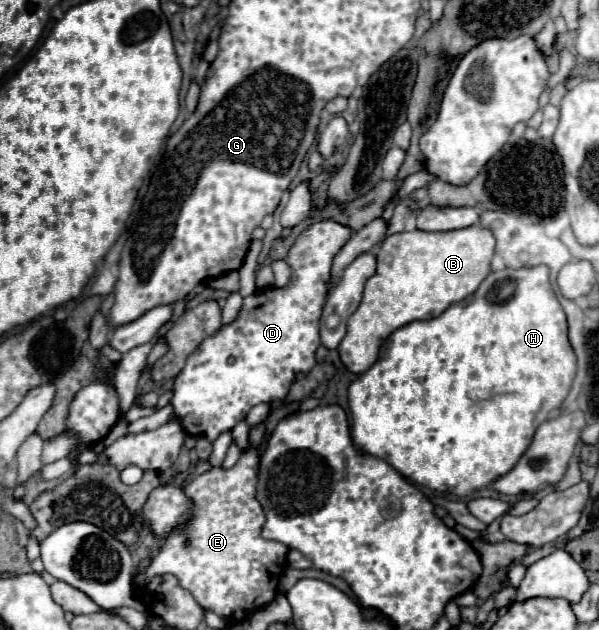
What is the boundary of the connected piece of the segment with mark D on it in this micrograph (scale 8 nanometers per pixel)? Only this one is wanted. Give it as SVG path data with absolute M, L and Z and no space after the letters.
M319 220L309 224L293 242L285 262L289 264L293 276L287 286L283 288L265 288L255 290L253 294L243 298L243 308L239 316L231 324L223 324L213 336L207 336L199 348L189 356L185 368L175 376L173 382L173 416L171 420L177 420L181 428L189 436L205 436L207 440L215 440L221 432L231 432L237 422L241 422L247 412L265 402L265 404L277 404L285 400L289 394L291 384L295 382L295 376L301 372L311 372L311 368L317 364L315 352L319 348L319 316L325 306L327 294L331 290L331 264L335 254L345 246L345 242L351 238L353 230L349 226L343 226L335 220Z

